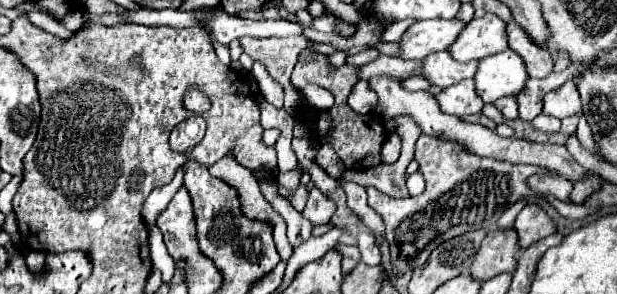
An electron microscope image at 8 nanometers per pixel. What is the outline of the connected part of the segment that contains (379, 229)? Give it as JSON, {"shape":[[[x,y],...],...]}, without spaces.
{"shape":[[[341,183],[345,195],[347,195],[347,205],[349,209],[377,235],[377,237],[385,237],[385,225],[383,219],[367,205],[367,193],[365,187],[357,187],[351,183]]]}

